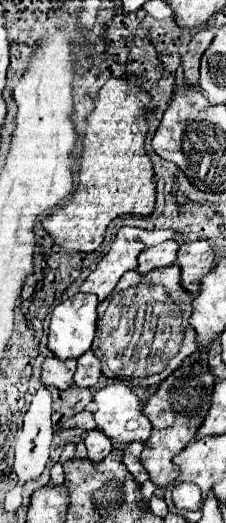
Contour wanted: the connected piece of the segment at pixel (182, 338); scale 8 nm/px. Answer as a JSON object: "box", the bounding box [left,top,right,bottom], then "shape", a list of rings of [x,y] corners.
{"box":[91,265,197,387],"shape":[[[179,265],[155,269],[147,275],[129,271],[109,299],[99,303],[97,333],[91,351],[99,357],[103,375],[147,387],[161,383],[161,379],[173,373],[197,351],[195,331],[187,323],[193,299],[189,291],[183,291]]]}

